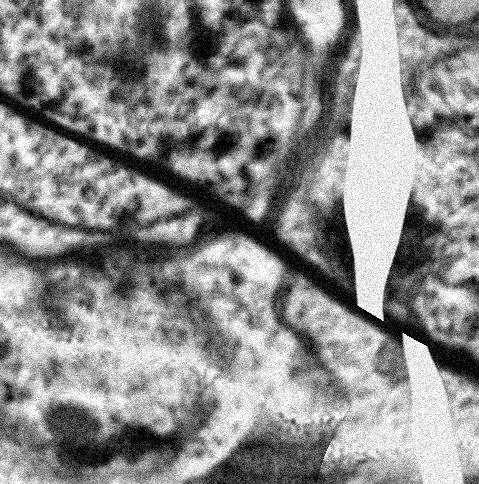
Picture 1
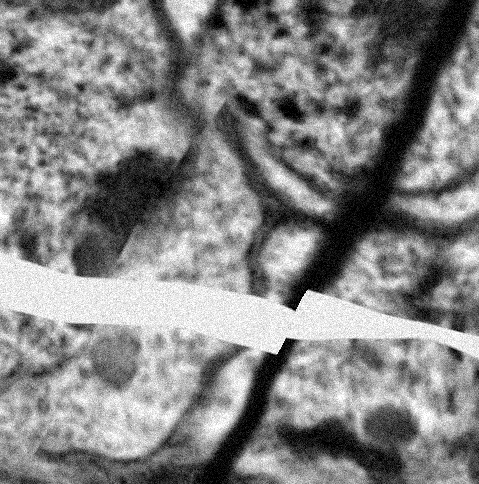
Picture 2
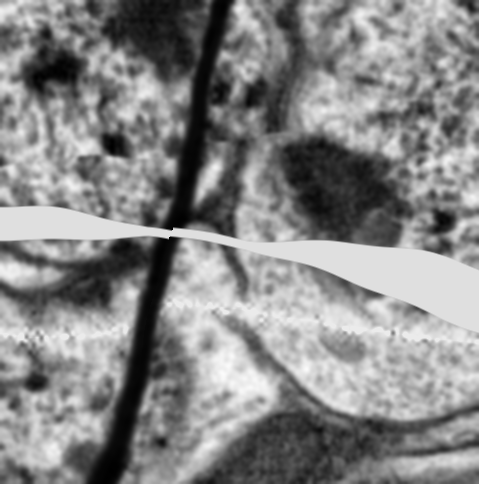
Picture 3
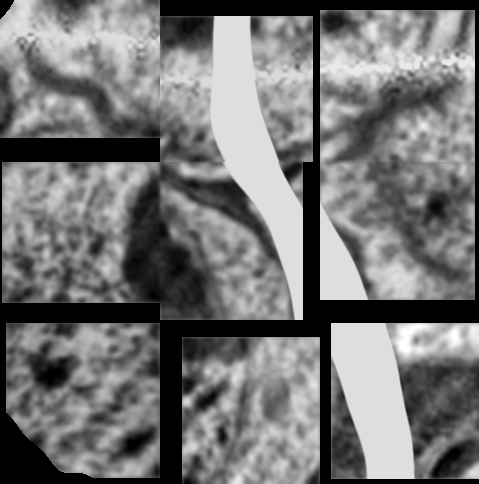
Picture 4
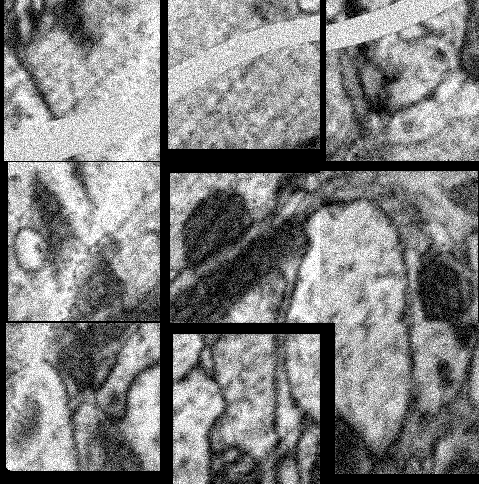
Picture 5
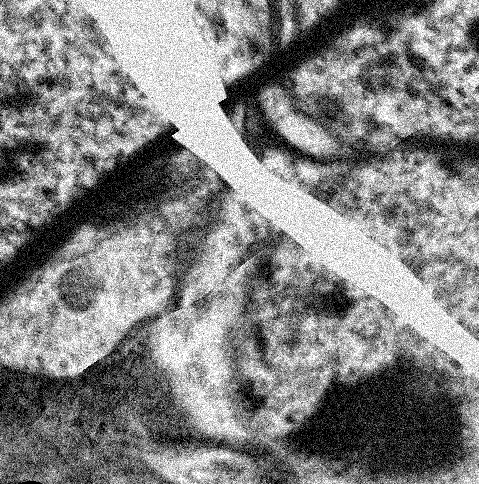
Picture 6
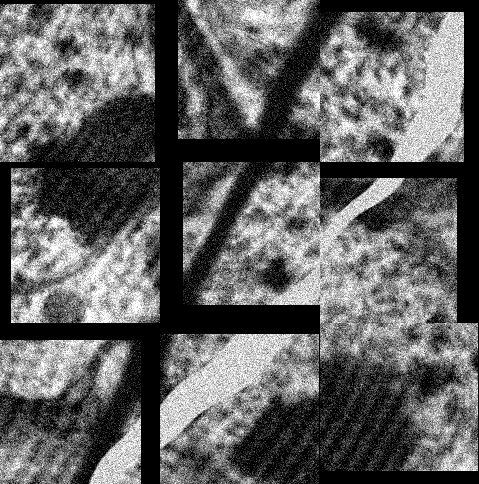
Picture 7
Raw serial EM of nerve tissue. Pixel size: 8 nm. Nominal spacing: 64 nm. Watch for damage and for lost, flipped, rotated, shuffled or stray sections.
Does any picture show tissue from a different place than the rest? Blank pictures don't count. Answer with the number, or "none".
5

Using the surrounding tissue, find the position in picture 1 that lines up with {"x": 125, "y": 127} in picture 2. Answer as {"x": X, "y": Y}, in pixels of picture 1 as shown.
{"x": 426, "y": 165}

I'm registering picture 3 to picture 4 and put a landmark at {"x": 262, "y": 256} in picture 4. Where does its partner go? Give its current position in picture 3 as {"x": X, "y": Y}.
{"x": 252, "y": 279}

